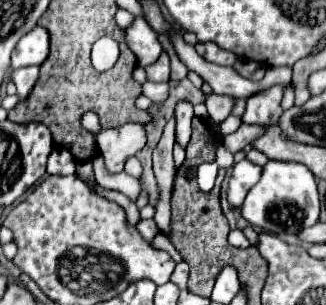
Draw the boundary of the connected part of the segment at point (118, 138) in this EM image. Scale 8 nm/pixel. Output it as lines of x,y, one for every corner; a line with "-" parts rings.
86,111
80,119
80,125
94,135
104,155
108,173
122,173
126,157
140,151
146,143
146,133
138,123
126,123
116,129
106,129
100,125
100,119
96,113

